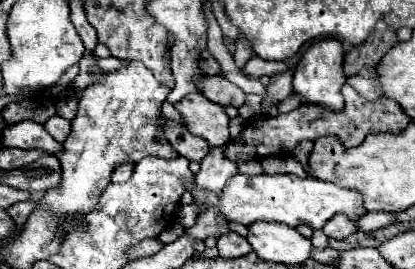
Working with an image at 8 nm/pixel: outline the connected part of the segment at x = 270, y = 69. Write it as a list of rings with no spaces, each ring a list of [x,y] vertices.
[[[254,55],[254,57],[246,63],[244,73],[246,73],[248,77],[258,79],[258,77],[262,77],[262,75],[268,75],[268,77],[280,75],[280,71],[284,71],[284,69],[288,69],[288,63],[286,63],[286,61],[264,61],[264,59],[260,59],[260,57]]]

